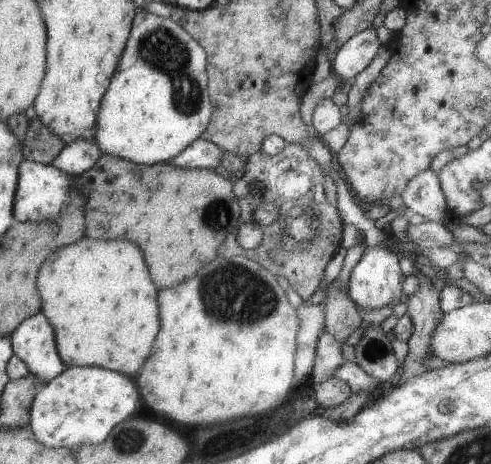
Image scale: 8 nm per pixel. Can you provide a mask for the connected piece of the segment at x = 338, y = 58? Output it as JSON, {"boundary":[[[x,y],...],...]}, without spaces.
{"boundary":[[[368,28],[353,35],[333,56],[333,74],[339,79],[354,81],[373,61],[381,46],[375,29]]]}

